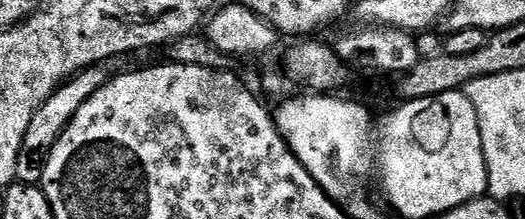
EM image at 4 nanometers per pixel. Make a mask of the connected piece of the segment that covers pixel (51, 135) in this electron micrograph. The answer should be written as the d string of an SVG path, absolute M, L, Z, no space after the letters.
M103 66L89 67L88 70L79 72L78 77L73 77L60 84L60 88L49 97L34 115L34 121L30 121L30 129L26 129L26 137L22 141L22 149L18 153L18 169L16 179L22 183L43 184L46 173L46 161L54 149L54 145L60 139L61 133L68 127L71 121L82 109L82 105L98 89L102 89L110 79L109 73L104 72Z

